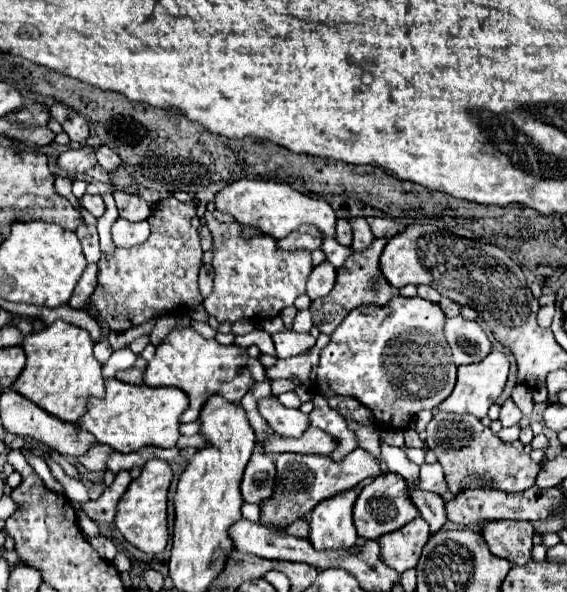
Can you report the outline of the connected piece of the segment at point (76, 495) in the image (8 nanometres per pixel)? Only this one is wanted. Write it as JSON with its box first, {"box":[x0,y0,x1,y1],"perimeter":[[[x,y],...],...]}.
{"box":[49,462,89,502],"perimeter":[[[49,462],[49,468],[51,468],[53,476],[55,476],[55,478],[61,482],[61,486],[65,488],[65,496],[67,496],[69,500],[73,500],[73,502],[87,502],[87,500],[89,500],[87,488],[83,486],[81,480],[69,478],[69,476],[61,470],[61,466],[55,464],[55,462]]]}

